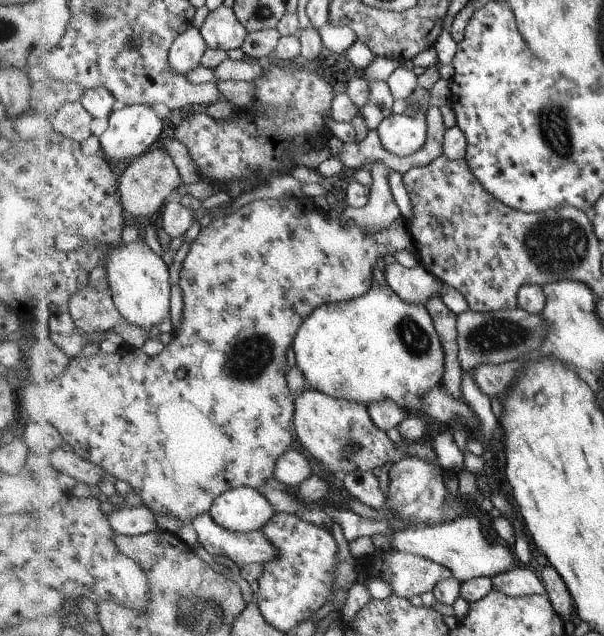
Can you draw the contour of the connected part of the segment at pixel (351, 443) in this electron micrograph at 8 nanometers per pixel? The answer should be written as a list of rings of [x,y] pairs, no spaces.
[[[311,387],[300,392],[294,400],[294,407],[294,434],[297,435],[298,442],[326,471],[335,475],[341,476],[356,469],[373,471],[388,462],[399,462],[406,456],[416,456],[437,463],[437,454],[428,440],[402,440],[402,444],[396,446],[385,431],[378,430],[369,415],[368,407],[362,403],[329,397]]]

